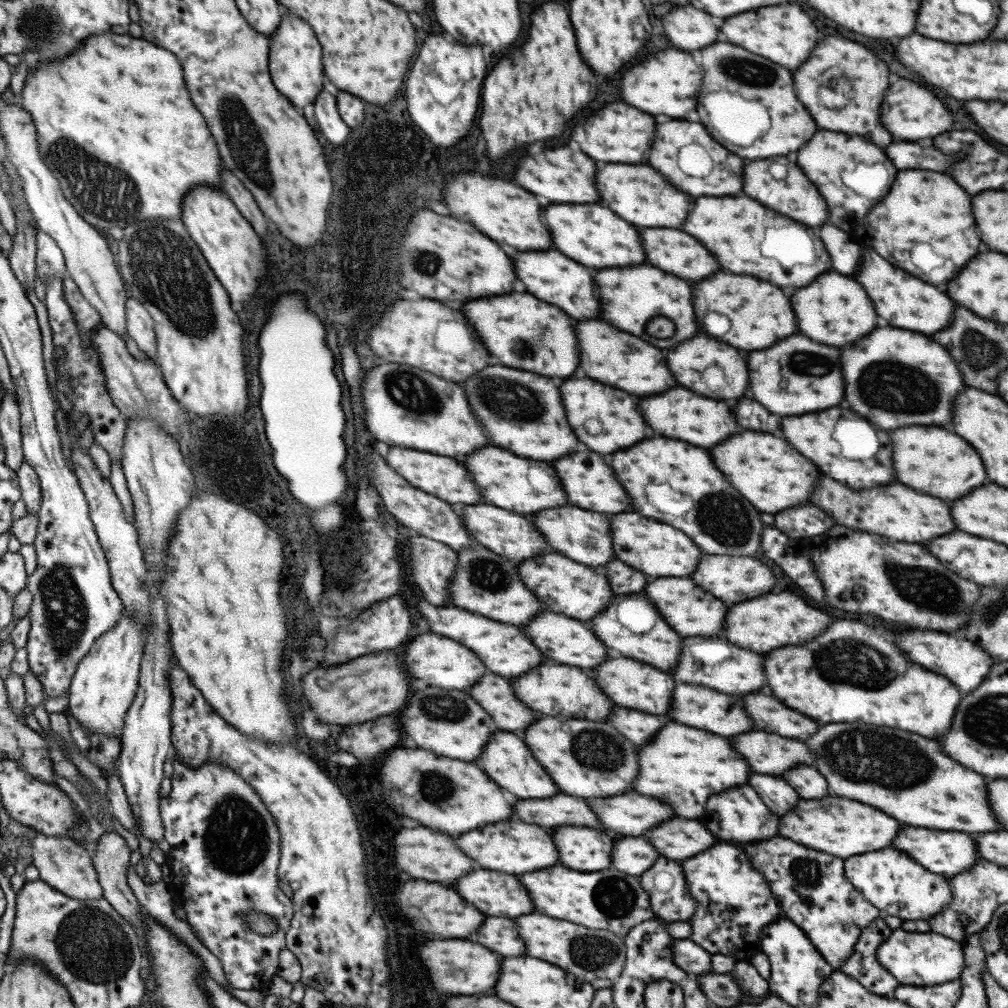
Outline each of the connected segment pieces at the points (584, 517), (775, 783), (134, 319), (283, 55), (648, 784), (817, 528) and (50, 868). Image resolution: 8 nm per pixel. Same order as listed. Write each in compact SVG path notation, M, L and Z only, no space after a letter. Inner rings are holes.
M561 506L561 508L551 508L551 510L541 510L537 514L529 514L529 520L543 534L545 542L553 550L561 552L573 562L579 562L585 566L603 566L605 562L613 560L609 520L603 514L595 514L595 512L571 508L571 506Z
M751 774L747 784L759 794L761 802L779 816L783 816L797 804L797 794L789 784L781 782L781 778L767 774Z
M135 297L127 301L127 330L138 348L149 354L158 356L158 336L156 324L146 305Z
M283 14L283 22L279 22L279 30L270 36L269 60L271 60L271 78L275 78L275 86L295 102L295 106L305 106L313 102L323 86L323 70L321 70L321 54L319 44L309 28L309 24L293 14Z
M675 722L665 724L649 744L639 748L637 764L639 772L633 777L631 790L669 804L675 816L689 820L703 812L709 794L717 794L721 786L723 790L739 786L751 774L749 766L739 758L725 738L707 734L703 730L691 730L689 726L679 726Z
M793 506L783 512L776 512L771 526L787 534L789 538L803 538L825 532L827 528L831 528L831 524L833 519L821 514L821 510L815 506Z
M39 833L34 838L32 845L34 846L31 854L33 865L40 872L40 879L44 882L77 900L99 900L105 897L104 888L102 887L98 871L95 869L92 854L89 854L73 838L47 836Z

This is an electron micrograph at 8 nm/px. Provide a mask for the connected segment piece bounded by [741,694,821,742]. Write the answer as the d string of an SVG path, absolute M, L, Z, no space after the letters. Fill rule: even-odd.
M743 694L741 704L757 730L769 728L773 730L773 734L789 739L804 742L821 725L788 706L785 708L783 704L779 704L779 700L763 694Z

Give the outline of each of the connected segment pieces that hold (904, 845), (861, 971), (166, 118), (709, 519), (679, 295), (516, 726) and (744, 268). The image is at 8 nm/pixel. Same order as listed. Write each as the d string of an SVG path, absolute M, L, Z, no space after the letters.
M903 828L899 834L891 839L890 846L904 852L923 869L932 874L939 874L947 878L957 876L961 872L967 872L979 858L975 852L975 844L969 836L961 832L947 832L947 830L919 830L919 828Z
M882 916L874 918L861 929L852 953L837 968L854 978L865 990L882 997L892 993L898 985L897 979L876 959L877 947L891 931Z
M101 33L91 36L75 54L71 54L63 60L57 60L57 62L39 64L26 74L21 94L22 106L29 111L37 127L39 152L46 159L47 166L50 166L59 182L62 183L66 197L74 203L79 214L82 214L93 226L104 230L117 226L125 230L129 225L133 225L133 222L147 220L147 218L181 219L184 211L184 198L191 188L201 186L201 182L205 182L209 186L223 186L221 184L223 160L217 150L217 142L211 136L207 120L201 116L201 112L195 108L195 104L189 96L181 64L174 52L149 42L142 36L136 38L131 35Z
M651 438L637 442L629 450L619 450L611 454L609 462L617 482L627 492L635 512L649 516L657 522L665 522L663 515L651 504L645 502L643 486L649 482L667 482L673 490L683 490L692 498L691 508L683 515L683 528L677 528L690 538L690 541L705 554L725 554L727 556L750 556L757 552L763 525L759 520L760 512L731 488L723 476L715 470L705 450L691 444L671 440L671 438Z
M625 266L625 268L601 268L593 274L593 284L597 286L601 318L615 326L617 330L629 332L645 342L655 342L651 336L643 332L643 324L653 316L665 316L675 324L675 334L671 338L661 340L661 348L673 348L677 342L687 340L697 332L693 322L693 308L691 308L691 288L687 282L663 274L653 266Z
M481 676L479 682L471 686L469 694L491 716L499 730L523 730L537 718L535 712L515 700L509 682L499 676Z
M695 198L695 206L691 206L689 214L685 216L681 230L695 236L713 258L719 262L719 268L725 268L733 274L747 274L759 280L777 284L777 286L805 286L819 274L819 268L813 270L799 270L799 268L783 268L777 260L763 256L761 244L765 240L765 230L769 228L783 228L787 218L775 214L773 210L763 208L759 202L751 198Z

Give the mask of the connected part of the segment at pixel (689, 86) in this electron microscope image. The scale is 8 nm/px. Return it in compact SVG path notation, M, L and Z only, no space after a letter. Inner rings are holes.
M661 50L649 56L647 60L637 62L635 66L621 72L619 96L625 104L631 104L645 114L685 118L685 114L691 112L691 108L695 110L695 90L699 86L699 78L701 78L701 70L697 68L697 64L687 52ZM691 94L693 94L693 100L691 100Z

